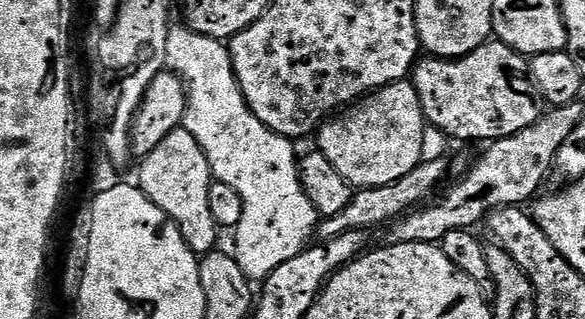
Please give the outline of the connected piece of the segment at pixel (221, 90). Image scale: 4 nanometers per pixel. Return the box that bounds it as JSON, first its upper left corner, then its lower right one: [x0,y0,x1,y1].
[166,24,320,283]

